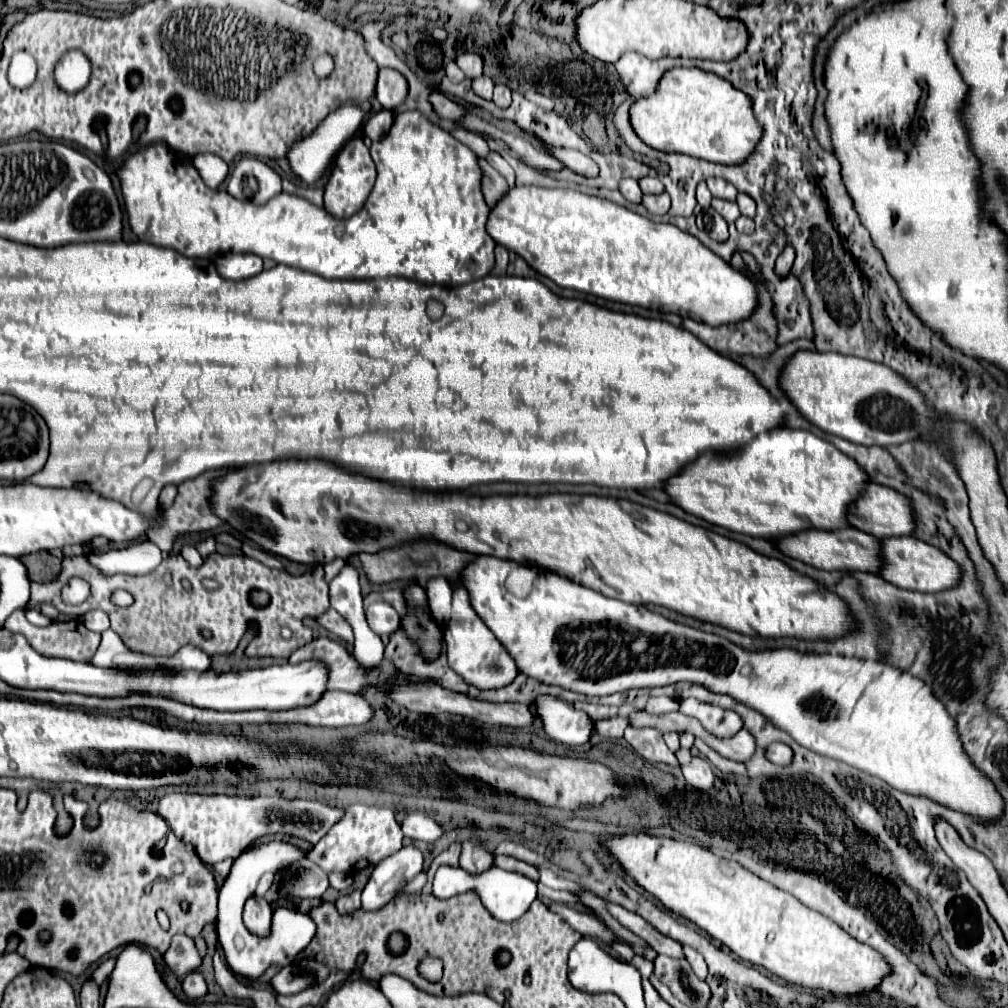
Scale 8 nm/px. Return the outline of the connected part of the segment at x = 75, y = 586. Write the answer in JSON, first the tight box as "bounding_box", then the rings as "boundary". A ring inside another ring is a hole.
{"bounding_box":[61,578,90,605],"boundary":[[[72,578],[61,591],[61,598],[67,604],[78,605],[83,603],[90,594],[90,586],[80,578]]]}

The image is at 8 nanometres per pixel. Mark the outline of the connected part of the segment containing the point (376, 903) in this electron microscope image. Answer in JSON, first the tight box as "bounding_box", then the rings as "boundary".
{"bounding_box":[361,846,423,912],"boundary":[[[403,846],[393,856],[381,860],[361,896],[361,908],[367,912],[381,910],[395,898],[401,888],[423,870],[423,854],[415,846]]]}

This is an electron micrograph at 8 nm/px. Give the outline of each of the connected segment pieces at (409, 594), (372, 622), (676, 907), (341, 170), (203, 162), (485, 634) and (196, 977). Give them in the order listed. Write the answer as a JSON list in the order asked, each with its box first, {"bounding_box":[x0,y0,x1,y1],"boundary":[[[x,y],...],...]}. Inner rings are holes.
[{"bounding_box":[405,584,427,606],"boundary":[[[413,584],[413,586],[409,586],[409,588],[405,590],[405,600],[407,600],[407,602],[417,602],[419,606],[425,606],[427,594],[425,594],[423,588],[415,588],[415,584]]]},{"bounding_box":[365,602,399,636],"boundary":[[[375,602],[375,604],[371,604],[367,610],[365,610],[365,614],[367,614],[367,624],[369,624],[369,628],[375,632],[375,634],[379,634],[379,636],[383,636],[383,634],[393,634],[397,628],[399,628],[399,614],[395,612],[395,608],[391,608],[389,604],[385,604],[385,602]]]},{"bounding_box":[605,834,891,996],"boundary":[[[649,834],[609,838],[605,842],[605,848],[623,866],[623,870],[643,890],[661,900],[667,910],[687,918],[697,928],[705,930],[711,938],[723,942],[741,960],[751,962],[755,966],[763,966],[787,982],[795,982],[809,988],[823,988],[831,990],[837,996],[843,996],[873,990],[881,984],[881,978],[891,972],[883,956],[879,956],[871,946],[857,942],[847,932],[843,932],[843,928],[839,928],[833,920],[827,920],[827,916],[807,908],[795,896],[761,880],[735,860],[719,858],[711,850],[705,850],[697,844]]]},{"bounding_box":[325,136,375,218],"boundary":[[[359,136],[351,138],[341,152],[335,158],[335,166],[331,170],[329,182],[325,186],[325,208],[329,214],[333,214],[335,218],[349,218],[355,212],[359,212],[369,196],[369,192],[373,190],[375,184],[375,164],[369,156],[369,148],[363,144],[363,140]]]},{"bounding_box":[193,154,229,188],"boundary":[[[197,154],[197,156],[193,156],[193,166],[199,170],[203,182],[209,188],[217,188],[229,174],[227,162],[223,162],[215,154]]]},{"bounding_box":[443,588,517,690],"boundary":[[[457,588],[453,594],[453,612],[451,620],[443,626],[443,638],[447,644],[447,662],[469,686],[479,690],[495,690],[513,682],[517,676],[517,666],[511,660],[509,652],[495,640],[491,630],[475,616],[475,610],[469,604],[469,596],[463,588]]]},{"bounding_box":[181,972,207,1000],"boundary":[[[199,972],[187,974],[183,978],[181,986],[183,986],[183,992],[187,994],[187,998],[191,998],[191,1000],[197,1000],[197,998],[207,994],[207,984],[205,984],[205,980],[203,980],[203,976]]]}]

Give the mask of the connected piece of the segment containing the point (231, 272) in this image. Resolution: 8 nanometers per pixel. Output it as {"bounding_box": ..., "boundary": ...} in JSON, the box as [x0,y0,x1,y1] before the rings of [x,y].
{"bounding_box":[215,254,263,280],"boundary":[[[227,254],[215,258],[215,268],[227,280],[245,280],[263,270],[263,260],[255,254]]]}

